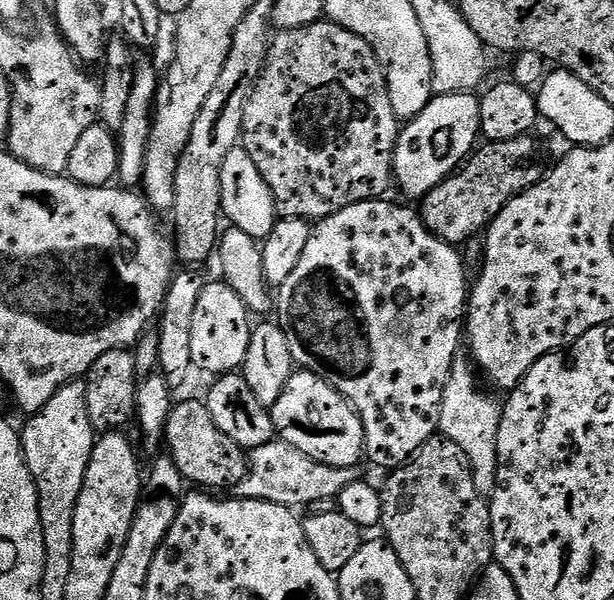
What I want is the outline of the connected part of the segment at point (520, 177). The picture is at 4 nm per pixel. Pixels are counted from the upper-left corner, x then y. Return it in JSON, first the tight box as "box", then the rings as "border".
{"box":[421,136,545,247],"border":[[[534,136],[484,144],[484,149],[471,153],[469,160],[458,171],[433,187],[421,199],[423,222],[433,235],[445,243],[463,247],[466,241],[482,234],[491,221],[511,200],[529,187],[542,181],[545,168],[539,162],[539,145]]]}

